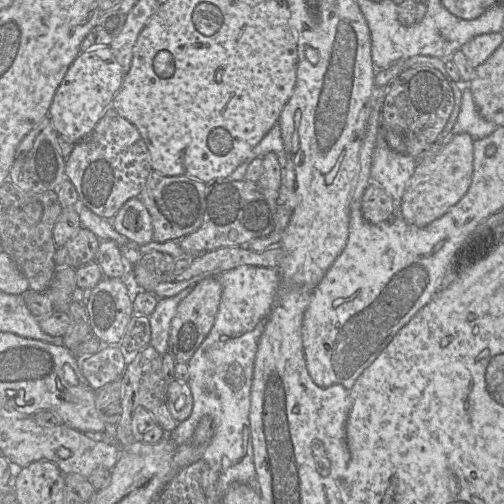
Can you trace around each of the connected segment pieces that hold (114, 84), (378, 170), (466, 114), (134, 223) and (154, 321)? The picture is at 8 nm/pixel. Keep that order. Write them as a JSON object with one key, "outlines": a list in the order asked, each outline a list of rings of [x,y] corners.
{"outlines":[[[[95,47],[80,52],[67,70],[49,108],[49,117],[58,135],[72,144],[77,144],[87,136],[112,108],[123,80],[122,66],[110,47]]],[[[381,126],[372,159],[371,180],[374,183],[381,185],[385,189],[385,191],[394,200],[396,205],[398,205],[399,210],[399,204],[404,194],[406,185],[412,177],[416,166],[417,162],[414,157],[407,155],[405,153],[396,152],[389,147],[389,145],[383,138]]],[[[462,84],[462,87],[460,113],[452,129],[452,135],[468,133],[474,140],[487,137],[498,126],[479,114],[468,84]]],[[[139,197],[126,201],[110,220],[117,232],[138,245],[153,241],[152,219]]],[[[188,287],[175,296],[158,299],[154,311],[148,316],[151,328],[150,345],[154,347],[161,356],[168,350],[170,324],[177,306],[192,289],[193,287]]]]}

